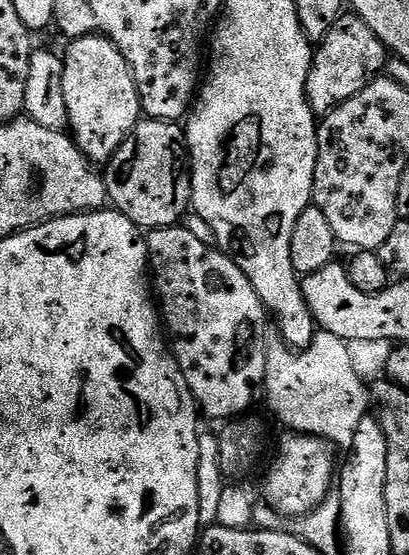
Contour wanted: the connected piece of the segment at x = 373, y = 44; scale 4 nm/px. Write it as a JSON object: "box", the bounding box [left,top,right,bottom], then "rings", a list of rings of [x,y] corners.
{"box":[307,18,385,114],"rings":[[[351,18],[347,28],[332,27],[323,40],[318,41],[311,58],[311,72],[307,75],[307,100],[312,112],[326,114],[332,112],[341,102],[353,98],[365,86],[384,71],[385,49],[381,41],[375,37],[375,32],[369,30],[366,24],[358,18]]]}

